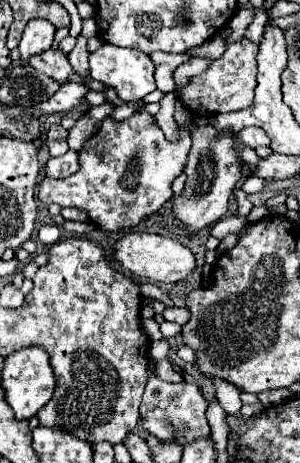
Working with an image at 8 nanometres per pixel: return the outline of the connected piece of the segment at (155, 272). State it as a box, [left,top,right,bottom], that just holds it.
[116,233,194,283]

